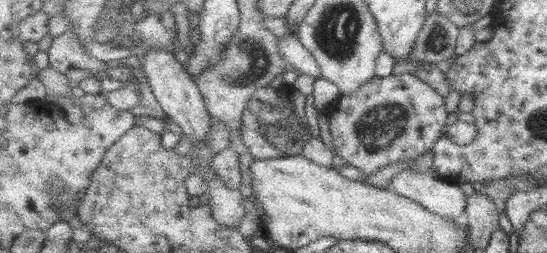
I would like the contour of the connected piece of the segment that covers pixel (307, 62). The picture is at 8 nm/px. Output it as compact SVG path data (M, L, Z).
M297 35L279 38L278 48L288 65L298 69L301 74L315 78L322 76L316 57L301 43Z

